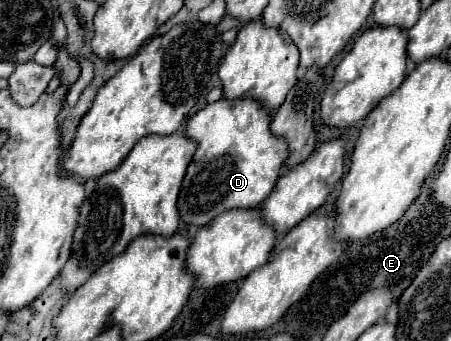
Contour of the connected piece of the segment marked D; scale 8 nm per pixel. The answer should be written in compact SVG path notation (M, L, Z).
M220 98L214 104L206 104L186 122L186 136L196 140L198 148L186 170L182 190L178 196L178 214L182 216L182 220L194 226L206 226L212 218L216 218L226 210L260 206L260 202L272 192L272 186L276 184L286 158L286 142L282 138L276 138L268 130L270 120L272 118L262 108L262 104L252 98L242 98L242 100Z

